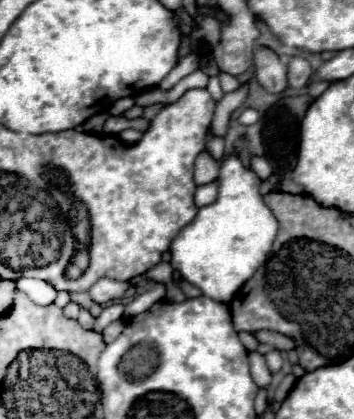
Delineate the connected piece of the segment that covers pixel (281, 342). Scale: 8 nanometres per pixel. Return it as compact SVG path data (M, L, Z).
M258 331L254 335L256 335L256 339L260 343L268 343L268 345L276 347L278 351L290 351L290 349L294 349L294 341L290 337L286 337L286 335L276 333L276 331Z

